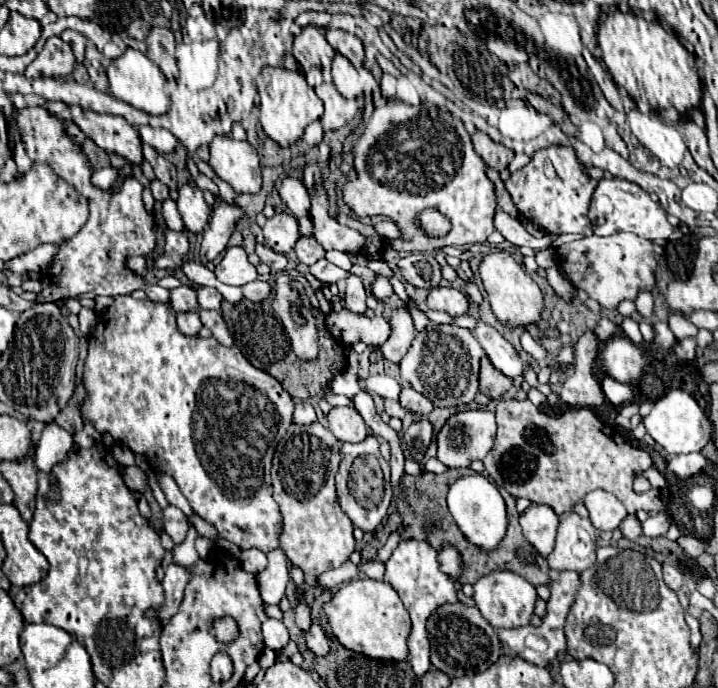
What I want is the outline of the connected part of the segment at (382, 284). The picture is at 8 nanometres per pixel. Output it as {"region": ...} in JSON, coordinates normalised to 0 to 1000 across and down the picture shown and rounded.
{"region":[[[531,400],[522,403],[522,408],[519,408],[517,417],[519,417],[519,429],[522,429],[528,438],[533,438],[533,435],[539,435],[539,432],[547,429],[545,411],[542,411],[536,403],[531,403]]]}

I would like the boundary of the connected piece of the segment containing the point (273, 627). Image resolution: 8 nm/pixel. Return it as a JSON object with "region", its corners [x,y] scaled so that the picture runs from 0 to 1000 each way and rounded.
{"region":[[[372,900],[364,914],[366,914],[369,940],[377,943],[377,946],[391,946],[403,935],[403,917],[391,903]]]}

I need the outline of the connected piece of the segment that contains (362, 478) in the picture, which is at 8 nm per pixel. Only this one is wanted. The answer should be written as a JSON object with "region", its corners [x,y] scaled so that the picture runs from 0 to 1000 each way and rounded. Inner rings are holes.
{"region":[[[514,632],[514,638],[494,644],[494,647],[478,644],[475,676],[469,685],[469,722],[472,722],[475,740],[492,757],[492,763],[506,769],[508,775],[519,772],[539,749],[539,740],[542,740],[542,731],[547,722],[545,696],[542,696],[542,676],[528,661],[528,644],[519,632]],[[506,728],[508,728],[508,734],[506,734]]]}

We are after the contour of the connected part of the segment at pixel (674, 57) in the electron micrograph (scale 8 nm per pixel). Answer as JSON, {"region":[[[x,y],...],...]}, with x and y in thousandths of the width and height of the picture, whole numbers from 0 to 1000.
{"region":[[[879,16],[848,19],[834,42],[834,68],[854,118],[870,126],[884,147],[898,144],[909,158],[940,156],[946,164],[976,150],[976,118],[971,103],[960,94],[960,74],[937,48],[926,45],[918,31],[898,31]]]}

